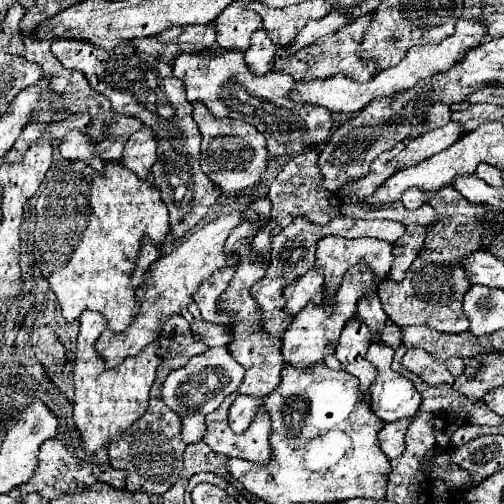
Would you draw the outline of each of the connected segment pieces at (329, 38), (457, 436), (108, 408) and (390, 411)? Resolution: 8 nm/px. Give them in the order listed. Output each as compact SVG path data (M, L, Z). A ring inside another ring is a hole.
M373 12L361 16L359 20L341 28L335 34L327 34L327 36L319 38L315 44L311 44L311 48L303 48L303 52L297 52L289 58L277 58L275 70L291 74L295 80L311 80L315 76L331 76L335 72L347 72L347 76L355 76L355 80L371 80L371 76L375 76L377 62L363 60L357 56L357 48L361 46L363 36L365 36L367 28L371 26L371 22L373 22Z
M459 426L451 436L451 446L467 444L469 440L473 440L477 436L485 436L485 434L499 434L499 428L491 428L491 426Z
M85 310L79 318L81 330L77 338L77 358L75 358L75 398L73 398L73 420L81 434L83 448L93 454L109 440L119 438L143 412L147 410L149 388L155 380L155 370L161 364L159 348L161 336L145 346L137 356L125 358L119 368L107 368L105 360L95 352L95 342L99 334L107 328L107 320L101 314Z
M375 342L367 350L367 360L377 368L377 380L371 386L369 406L383 422L415 416L421 402L413 382L391 370L389 352L393 352L393 348L383 342Z

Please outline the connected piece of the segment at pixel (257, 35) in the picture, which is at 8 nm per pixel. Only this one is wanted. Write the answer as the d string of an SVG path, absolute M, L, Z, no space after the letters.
M259 28L251 36L251 46L245 52L245 61L247 66L251 66L251 72L255 74L267 74L267 70L273 68L275 52L279 46L269 38L267 30Z

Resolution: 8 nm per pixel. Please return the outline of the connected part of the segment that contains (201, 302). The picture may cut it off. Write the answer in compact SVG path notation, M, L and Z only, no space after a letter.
M223 266L217 272L213 272L209 280L203 280L199 284L197 292L193 294L193 300L197 302L203 320L213 322L213 324L229 324L231 322L229 316L223 316L217 310L217 298L223 292L223 288L227 288L231 276L233 276L233 266Z

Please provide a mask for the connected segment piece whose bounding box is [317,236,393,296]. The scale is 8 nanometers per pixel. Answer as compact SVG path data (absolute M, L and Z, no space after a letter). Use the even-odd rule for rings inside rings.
M325 236L317 242L317 266L323 266L325 274L325 296L335 292L343 272L357 264L359 260L367 260L379 278L385 278L391 268L391 244L383 240L345 240L339 236Z

